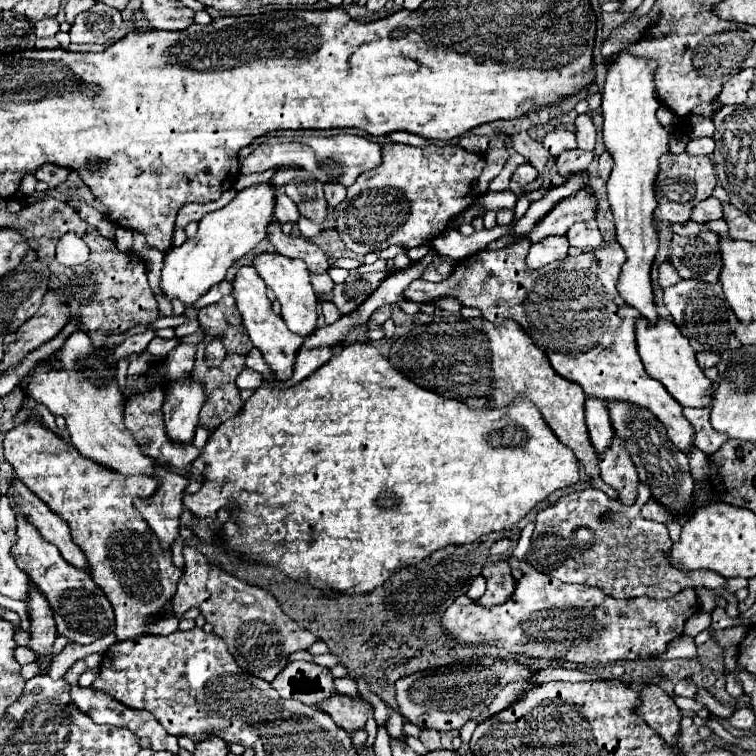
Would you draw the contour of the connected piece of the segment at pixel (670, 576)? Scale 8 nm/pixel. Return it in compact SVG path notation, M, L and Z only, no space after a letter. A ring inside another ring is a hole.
M641 484L639 498L633 506L610 499L595 488L563 496L559 502L537 514L527 562L537 572L549 574L561 582L597 586L613 598L671 598L685 588L711 588L727 600L727 614L739 616L739 600L727 590L725 578L709 570L701 570L701 576L681 574L671 566L667 556L673 546L669 530L665 524L641 518L639 508L645 500L649 500L649 490Z

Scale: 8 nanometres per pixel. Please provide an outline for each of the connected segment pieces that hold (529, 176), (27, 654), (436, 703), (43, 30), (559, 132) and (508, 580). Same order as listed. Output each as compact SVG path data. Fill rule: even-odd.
M523 164L521 168L517 168L515 170L515 174L513 174L513 180L517 182L517 184L529 184L529 182L533 182L537 178L537 170L531 166L531 164Z
M17 646L14 651L15 660L23 666L36 660L35 654L27 647Z
M489 654L477 656L477 660L463 660L447 666L427 668L411 676L399 678L395 684L397 704L405 720L419 728L433 728L439 732L459 730L465 722L485 722L487 718L509 708L519 700L521 692L533 688L531 676L537 670L515 660L499 660ZM483 704L483 710L477 710Z
M47 18L47 20L41 20L37 26L35 26L35 34L37 38L47 38L47 36L55 36L59 32L59 22L55 18Z
M557 128L557 130L553 130L551 134L545 136L543 146L551 152L551 156L557 158L561 152L577 148L577 142L575 142L575 134L573 132L569 132L565 128Z
M497 560L495 564L491 564L491 568L485 568L483 576L487 580L487 592L477 604L489 608L503 604L503 600L509 600L515 588L515 578L511 576L511 568L505 560Z

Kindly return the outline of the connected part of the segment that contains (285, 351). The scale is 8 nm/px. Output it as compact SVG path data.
M243 266L239 268L237 276L235 276L235 282L233 282L233 298L237 300L237 308L243 316L243 326L247 328L249 332L249 338L253 342L255 348L261 350L265 362L269 364L273 376L281 382L289 380L293 376L293 364L295 364L295 356L297 356L297 350L303 346L303 338L293 334L287 324L283 322L283 318L279 314L273 312L271 308L271 300L267 298L265 294L267 286L265 282L261 280L261 276L255 272L253 266Z

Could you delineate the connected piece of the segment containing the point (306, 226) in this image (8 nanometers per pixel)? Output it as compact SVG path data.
M301 218L301 220L297 222L297 226L299 226L299 230L301 230L301 234L303 234L305 238L313 238L313 236L317 236L317 234L323 230L319 224L315 224L315 222L309 220L309 218Z

